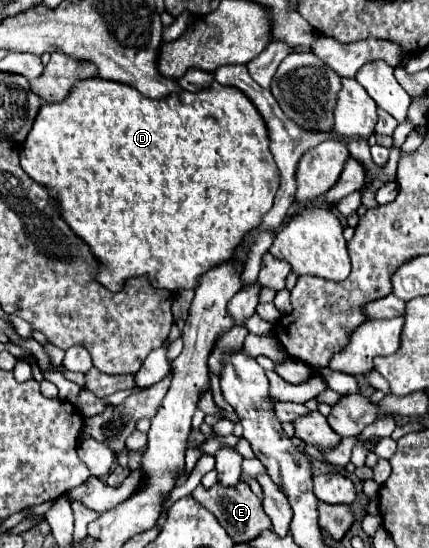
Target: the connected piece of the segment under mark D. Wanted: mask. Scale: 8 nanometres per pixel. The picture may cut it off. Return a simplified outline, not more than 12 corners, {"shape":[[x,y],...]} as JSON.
{"shape":[[80,79],[20,165],[120,291],[232,259],[280,173],[236,87]]}

